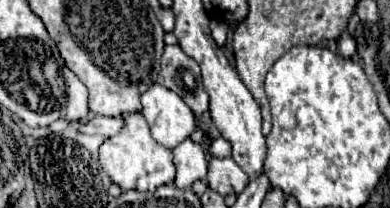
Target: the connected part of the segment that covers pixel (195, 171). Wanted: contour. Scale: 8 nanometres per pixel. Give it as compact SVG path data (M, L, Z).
M190 138L174 148L174 166L176 166L176 188L190 188L196 180L204 180L208 174L208 162L200 144Z

